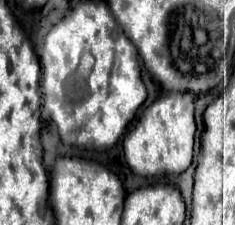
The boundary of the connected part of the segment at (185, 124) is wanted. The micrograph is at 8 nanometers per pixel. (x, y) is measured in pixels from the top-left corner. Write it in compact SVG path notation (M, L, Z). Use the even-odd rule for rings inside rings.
M170 93L158 97L138 119L124 137L124 153L130 169L140 177L158 177L158 175L178 175L188 169L192 163L194 151L194 103L196 97L188 93Z

